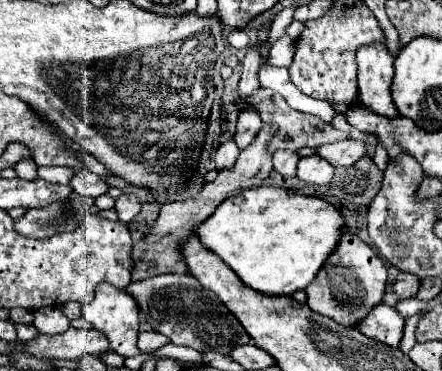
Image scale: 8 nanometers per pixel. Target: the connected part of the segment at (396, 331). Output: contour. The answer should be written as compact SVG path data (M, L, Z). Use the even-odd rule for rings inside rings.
M381 301L357 323L357 329L365 337L387 343L391 347L399 347L399 341L403 337L403 323L405 319Z

